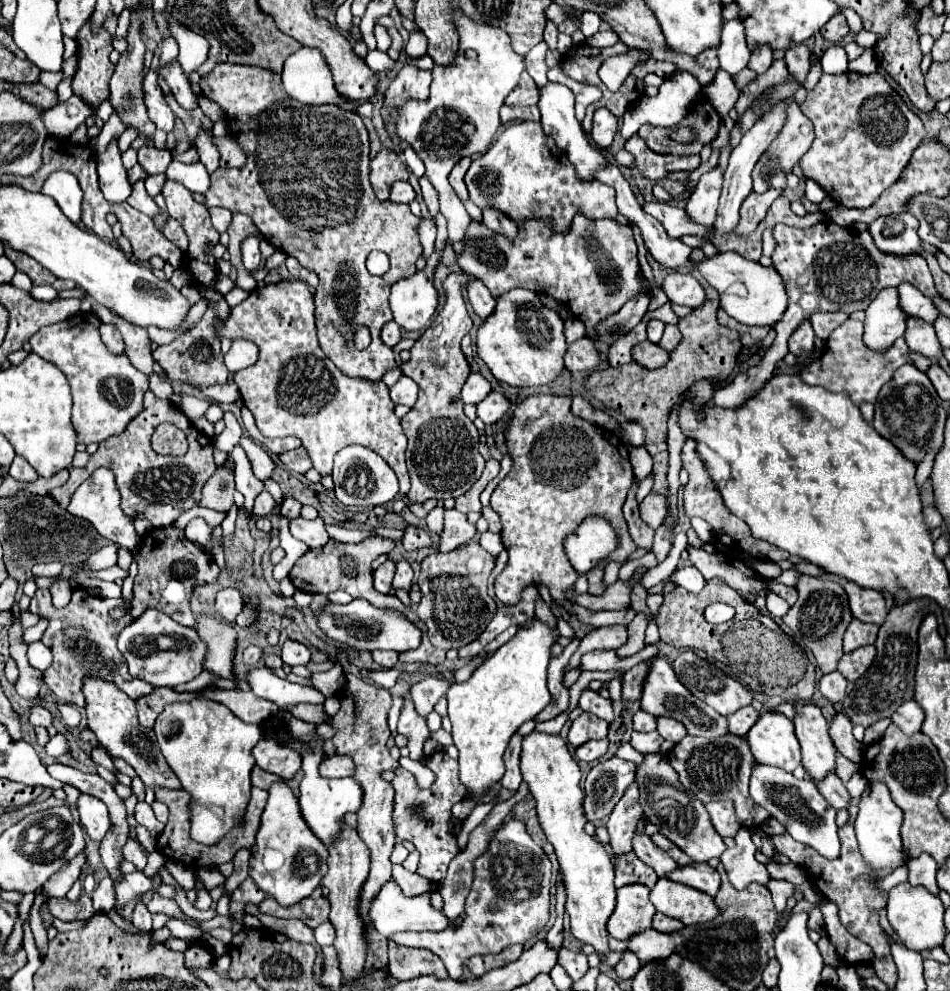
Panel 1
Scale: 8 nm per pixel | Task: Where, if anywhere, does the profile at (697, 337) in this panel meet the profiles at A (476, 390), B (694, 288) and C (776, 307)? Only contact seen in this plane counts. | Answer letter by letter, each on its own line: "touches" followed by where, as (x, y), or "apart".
A: apart
B: touches (704, 290)
C: touches (709, 285)

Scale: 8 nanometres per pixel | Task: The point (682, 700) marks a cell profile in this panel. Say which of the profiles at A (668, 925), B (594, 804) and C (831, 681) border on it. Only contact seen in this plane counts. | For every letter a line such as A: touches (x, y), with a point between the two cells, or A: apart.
A: apart
B: apart
C: apart

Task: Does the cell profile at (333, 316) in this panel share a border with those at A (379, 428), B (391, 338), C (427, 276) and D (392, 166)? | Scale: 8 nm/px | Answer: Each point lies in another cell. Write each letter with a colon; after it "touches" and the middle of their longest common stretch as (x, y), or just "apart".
A: touches (337, 366)
B: touches (380, 335)
C: touches (390, 289)
D: touches (372, 185)

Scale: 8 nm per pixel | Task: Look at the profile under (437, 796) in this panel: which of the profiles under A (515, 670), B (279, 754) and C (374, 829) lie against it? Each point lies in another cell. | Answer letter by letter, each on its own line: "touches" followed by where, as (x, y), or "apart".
A: touches (460, 779)
B: apart
C: touches (392, 811)

